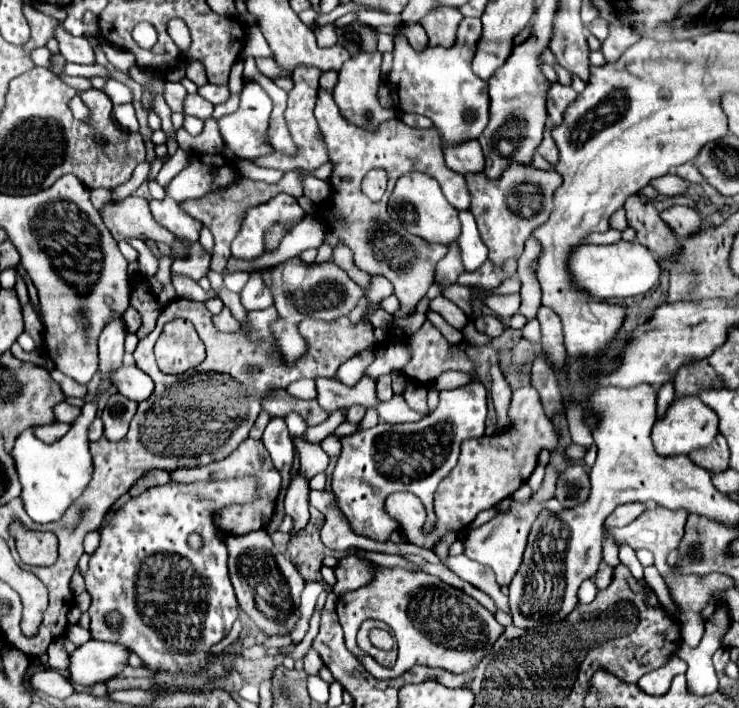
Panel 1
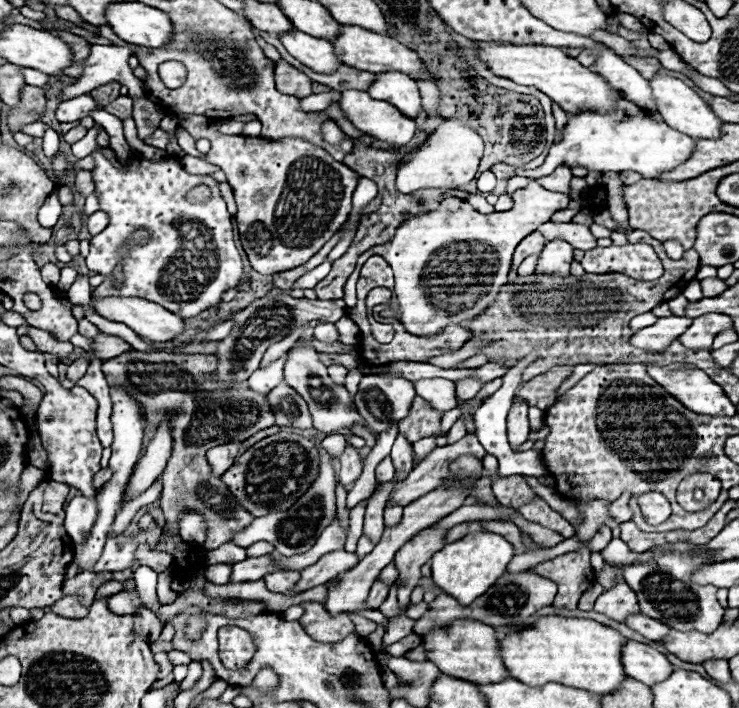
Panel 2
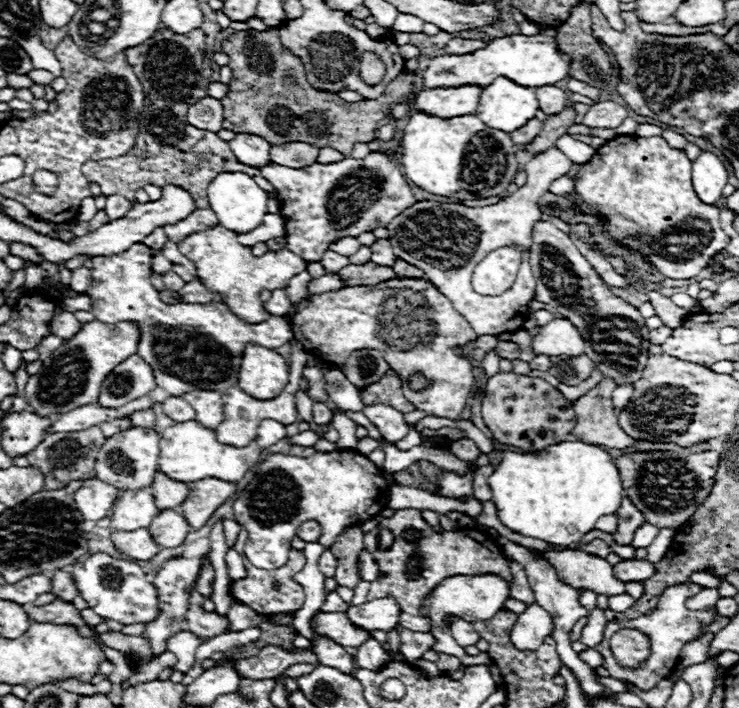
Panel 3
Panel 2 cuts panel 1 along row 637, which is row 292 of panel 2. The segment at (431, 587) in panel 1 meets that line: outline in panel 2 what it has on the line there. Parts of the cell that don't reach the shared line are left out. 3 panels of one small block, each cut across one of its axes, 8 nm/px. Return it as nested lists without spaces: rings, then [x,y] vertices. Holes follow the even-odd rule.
[[[532,180],[532,182],[528,182],[528,186],[516,190],[516,204],[508,212],[476,214],[476,210],[468,202],[464,202],[460,198],[446,198],[446,200],[442,200],[438,204],[436,210],[430,210],[430,212],[424,212],[424,214],[418,214],[418,216],[408,216],[396,228],[390,242],[378,244],[378,246],[366,250],[358,258],[356,270],[352,272],[352,276],[348,278],[348,282],[344,286],[344,302],[346,302],[346,306],[356,306],[356,285],[362,264],[370,256],[378,254],[378,256],[386,258],[386,262],[392,266],[394,278],[396,278],[396,288],[394,290],[396,290],[396,298],[398,298],[398,308],[388,310],[386,316],[396,318],[398,322],[402,322],[404,328],[410,334],[428,336],[428,338],[438,336],[450,324],[462,324],[466,320],[476,318],[476,314],[484,312],[490,306],[490,302],[496,300],[500,288],[506,284],[512,254],[514,254],[516,246],[520,244],[520,240],[526,238],[528,234],[532,234],[540,224],[550,222],[552,214],[558,212],[558,210],[564,210],[564,208],[568,208],[568,196],[560,194],[560,192],[550,192],[550,190],[542,188],[536,180]]]

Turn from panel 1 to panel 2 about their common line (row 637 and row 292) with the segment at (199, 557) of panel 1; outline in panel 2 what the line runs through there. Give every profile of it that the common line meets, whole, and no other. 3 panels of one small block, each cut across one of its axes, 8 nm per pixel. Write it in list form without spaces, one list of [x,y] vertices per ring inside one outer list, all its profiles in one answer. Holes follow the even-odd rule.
[[[98,148],[96,158],[92,160],[94,168],[90,174],[96,184],[100,210],[110,218],[108,226],[90,240],[90,254],[86,256],[88,268],[104,276],[104,282],[92,292],[94,298],[136,296],[158,302],[182,318],[194,318],[220,304],[222,294],[238,286],[242,260],[232,240],[232,216],[228,214],[218,182],[212,176],[188,174],[182,162],[174,156],[164,156],[156,162],[134,156],[120,162],[120,168],[116,168]],[[198,184],[208,184],[212,188],[212,198],[200,204],[186,202],[186,192]],[[134,220],[138,220],[138,230],[144,228],[148,232],[150,240],[146,244],[132,246],[126,256],[120,256],[120,246],[124,246],[136,232]],[[118,264],[122,264],[124,270],[124,284],[120,290],[112,288],[110,276]]]

